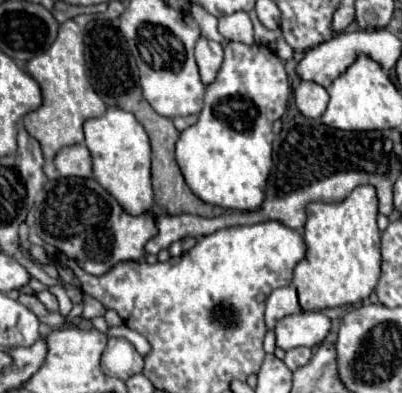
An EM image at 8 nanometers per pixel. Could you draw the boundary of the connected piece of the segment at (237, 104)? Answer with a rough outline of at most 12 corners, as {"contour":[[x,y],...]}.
{"contour":[[263,44],[225,46],[177,140],[195,196],[257,210],[289,82]]}

